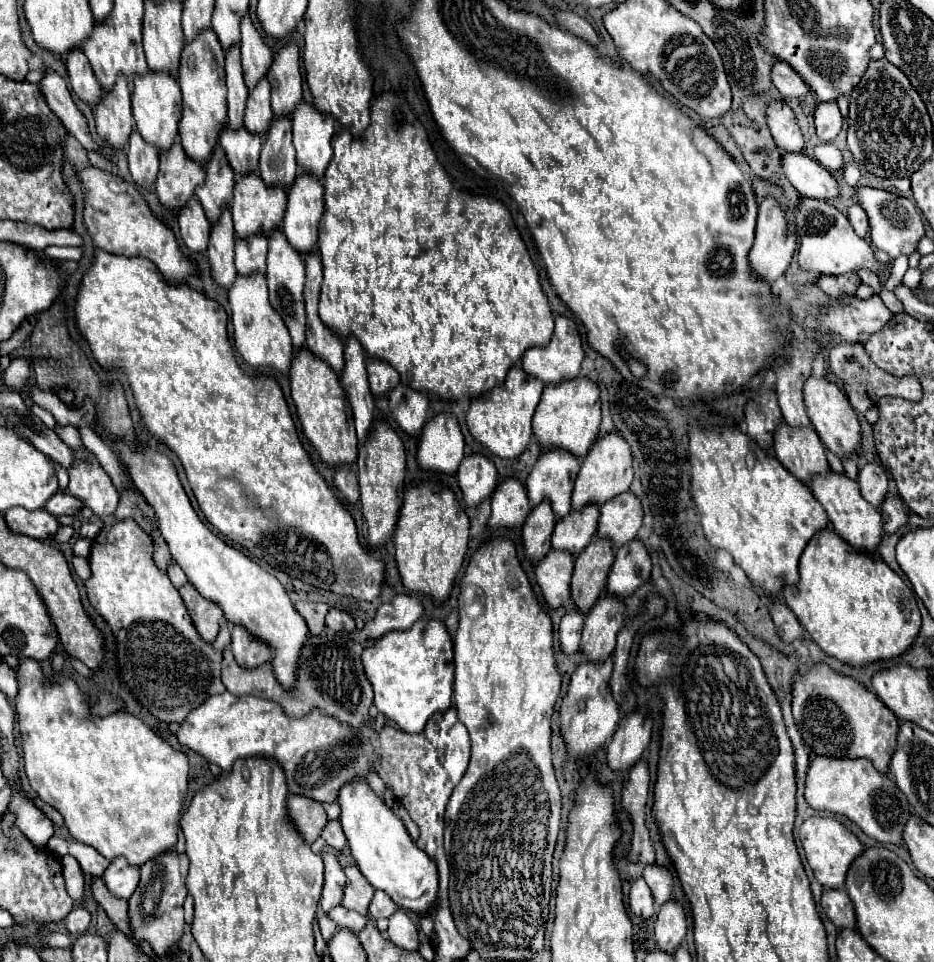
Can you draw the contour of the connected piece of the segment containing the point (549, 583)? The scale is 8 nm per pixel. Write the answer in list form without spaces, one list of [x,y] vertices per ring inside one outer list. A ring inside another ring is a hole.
[[[550,551],[546,559],[536,565],[536,581],[540,593],[550,611],[564,605],[564,599],[570,599],[570,577],[574,569],[574,559],[570,553]]]

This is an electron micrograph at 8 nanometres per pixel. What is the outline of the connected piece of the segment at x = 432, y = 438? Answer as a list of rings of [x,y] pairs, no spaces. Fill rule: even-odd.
[[[438,415],[428,421],[420,435],[418,465],[422,471],[456,475],[464,459],[464,437],[452,415]]]

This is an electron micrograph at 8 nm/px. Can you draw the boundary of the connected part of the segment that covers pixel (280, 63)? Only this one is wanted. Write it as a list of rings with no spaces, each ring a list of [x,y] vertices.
[[[288,45],[274,55],[268,81],[272,87],[274,117],[290,119],[294,115],[296,105],[302,101],[300,55],[296,45]]]

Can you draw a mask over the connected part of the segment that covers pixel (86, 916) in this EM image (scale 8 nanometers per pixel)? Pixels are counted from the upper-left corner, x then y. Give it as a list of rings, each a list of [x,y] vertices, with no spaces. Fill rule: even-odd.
[[[76,907],[66,915],[66,927],[68,927],[70,935],[74,935],[74,937],[86,933],[90,921],[92,921],[92,915],[84,907]]]

